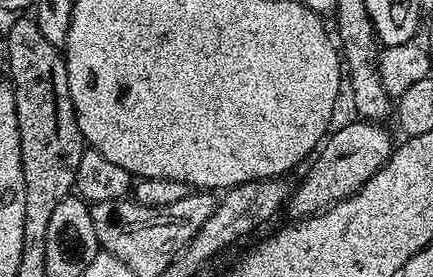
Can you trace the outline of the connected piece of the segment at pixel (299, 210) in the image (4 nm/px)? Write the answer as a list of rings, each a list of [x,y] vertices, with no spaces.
[[[354,118],[351,124],[344,125],[339,132],[331,131],[325,137],[321,147],[317,149],[316,155],[309,161],[309,164],[311,164],[310,169],[306,172],[306,177],[299,182],[298,188],[296,184],[296,187],[288,197],[288,212],[290,208],[291,217],[305,218],[307,216],[315,216],[317,212],[326,211],[327,208],[331,208],[336,202],[356,194],[356,190],[360,190],[364,186],[364,182],[368,182],[368,178],[372,178],[372,174],[376,174],[376,170],[384,167],[390,160],[392,143],[390,144],[389,134],[382,128],[385,127],[381,123]]]

